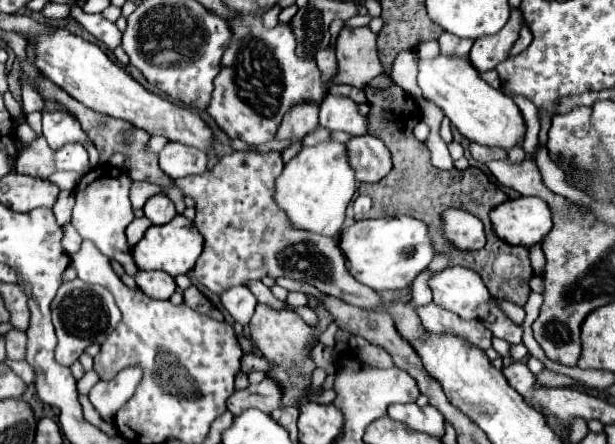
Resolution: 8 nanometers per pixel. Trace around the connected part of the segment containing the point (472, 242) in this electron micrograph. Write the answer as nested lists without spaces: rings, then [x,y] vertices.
[[[448,209],[442,215],[444,235],[458,249],[482,249],[486,245],[482,221],[460,209]]]

